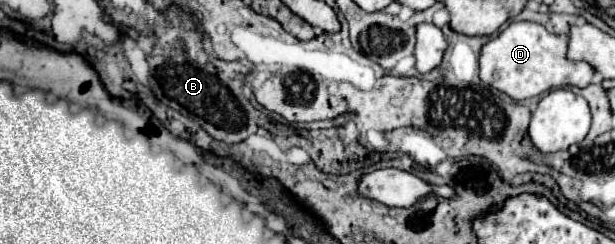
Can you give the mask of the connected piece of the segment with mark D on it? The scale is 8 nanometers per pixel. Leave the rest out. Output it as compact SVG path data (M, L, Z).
M512 22L496 38L482 46L480 78L484 84L508 94L516 102L544 94L552 88L586 88L596 80L596 72L586 62L568 60L566 48L566 36L550 34L536 22Z

